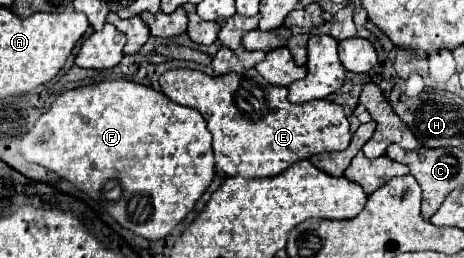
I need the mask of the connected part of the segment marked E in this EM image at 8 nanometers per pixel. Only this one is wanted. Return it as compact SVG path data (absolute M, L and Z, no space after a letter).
M177 68L161 74L159 84L173 102L203 114L213 134L217 168L227 176L275 176L313 154L345 150L351 140L349 120L339 104L329 100L291 104L287 100L287 88L269 84L255 68L243 74L229 72L223 76L207 76L199 70Z

